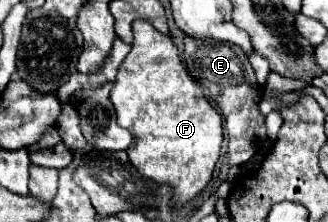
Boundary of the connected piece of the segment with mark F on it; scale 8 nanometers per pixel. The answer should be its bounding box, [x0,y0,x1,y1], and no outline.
[111,20,223,204]

